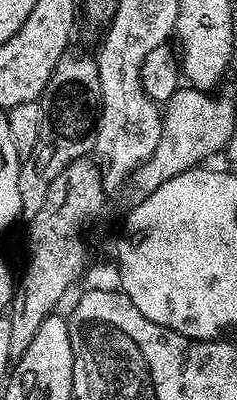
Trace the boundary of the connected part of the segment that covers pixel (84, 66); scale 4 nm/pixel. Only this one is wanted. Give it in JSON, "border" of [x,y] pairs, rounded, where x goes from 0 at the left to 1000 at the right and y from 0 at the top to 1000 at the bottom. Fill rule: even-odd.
{"border":[[[312,123],[283,125],[236,163],[169,255],[186,273],[169,358],[152,363],[143,380],[89,400],[76,455],[93,528],[110,533],[169,523],[224,448],[300,403],[295,358],[346,358],[350,373],[363,375],[350,380],[363,383],[397,375],[397,345],[414,340],[414,288],[430,280],[409,145],[359,148],[354,140],[325,138]]]}

